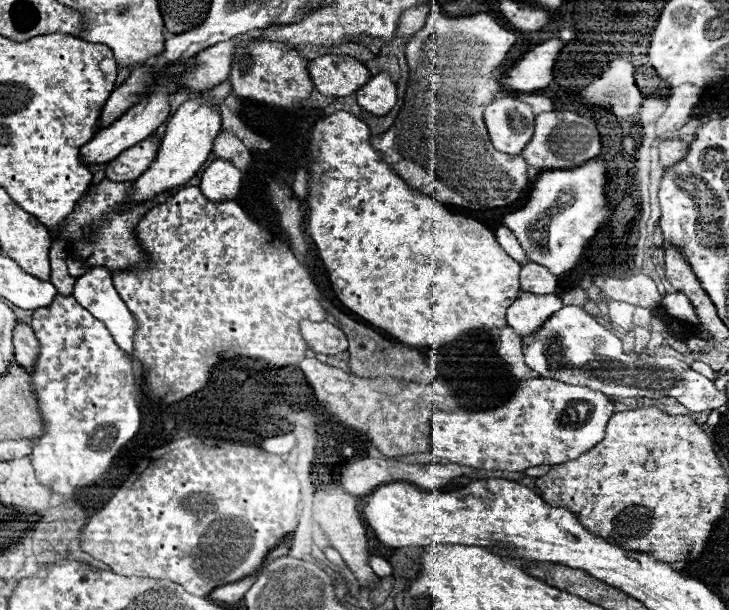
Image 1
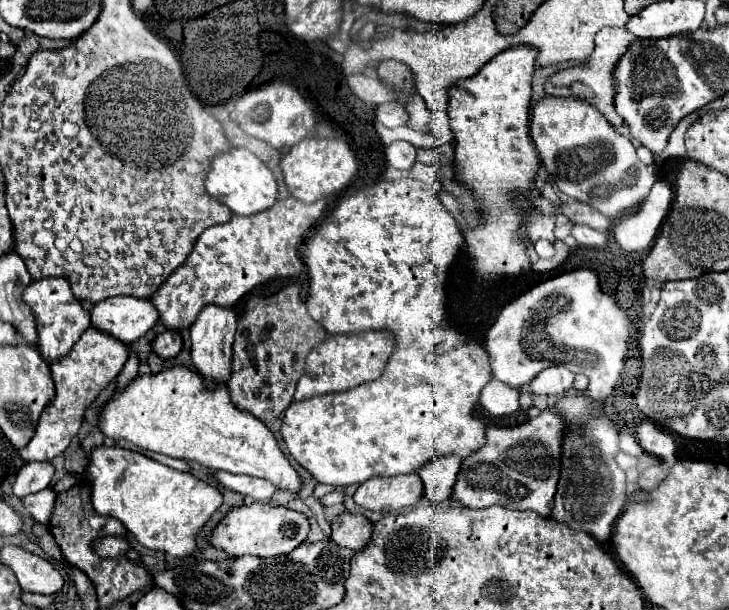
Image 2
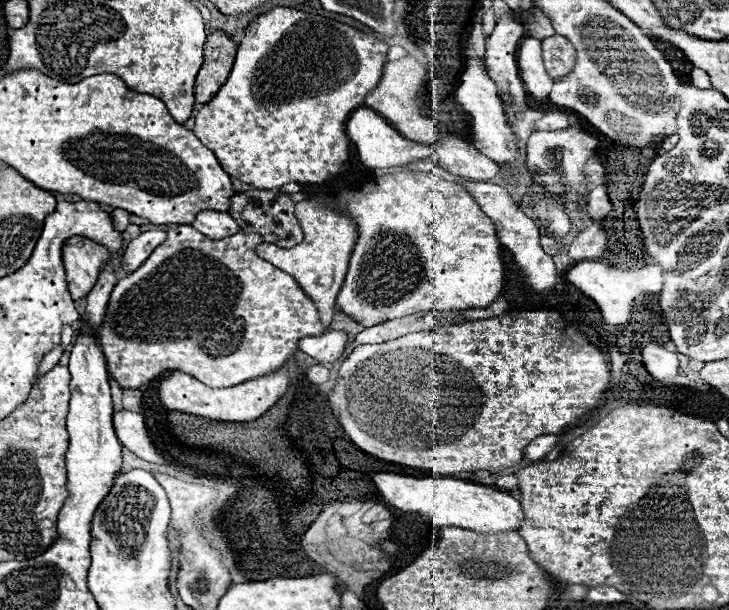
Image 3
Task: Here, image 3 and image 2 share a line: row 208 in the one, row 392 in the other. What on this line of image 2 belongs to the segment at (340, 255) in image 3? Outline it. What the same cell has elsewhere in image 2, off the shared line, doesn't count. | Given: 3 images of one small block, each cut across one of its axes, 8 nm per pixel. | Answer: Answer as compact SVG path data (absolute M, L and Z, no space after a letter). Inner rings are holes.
M364 332L364 334L356 334L356 336L326 336L326 340L322 344L316 346L318 354L310 354L306 358L306 368L304 368L304 376L300 378L298 386L296 386L296 394L294 400L308 400L314 396L322 396L322 394L330 394L330 392L344 392L350 388L356 388L364 382L376 380L380 378L388 356L394 350L394 342L392 342L392 334L390 332Z

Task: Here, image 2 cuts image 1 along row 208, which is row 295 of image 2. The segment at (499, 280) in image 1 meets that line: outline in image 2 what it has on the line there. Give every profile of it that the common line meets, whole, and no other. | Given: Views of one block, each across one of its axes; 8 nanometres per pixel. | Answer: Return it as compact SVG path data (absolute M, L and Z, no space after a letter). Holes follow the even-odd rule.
M412 178L380 180L370 188L364 188L364 190L358 190L356 194L346 196L332 210L332 214L320 224L318 232L306 244L304 264L306 264L306 270L308 270L308 276L310 276L310 292L308 292L306 306L308 306L310 316L328 334L360 334L360 332L370 332L370 330L388 330L396 340L394 352L390 354L390 358L386 362L386 368L384 368L384 372L378 380L366 382L366 384L362 384L358 388L352 388L352 390L346 390L346 392L324 394L320 398L314 396L314 398L304 400L304 402L292 402L288 406L288 410L284 412L282 436L284 436L286 448L300 462L300 466L304 466L318 482L332 484L332 486L348 486L348 484L362 484L372 476L412 474L420 466L424 466L426 462L430 462L434 458L448 456L448 454L456 454L460 458L466 458L466 456L470 456L472 452L476 452L478 448L482 448L486 444L484 422L474 416L474 408L478 404L478 398L480 398L480 392L482 392L484 384L488 384L492 380L488 352L486 352L486 348L480 340L458 331L450 323L446 312L448 268L452 266L452 262L454 262L454 258L456 258L456 254L460 252L462 246L464 246L464 236L462 236L460 226L454 220L454 216L444 208L440 198L424 182L418 182L418 180L412 180Z

